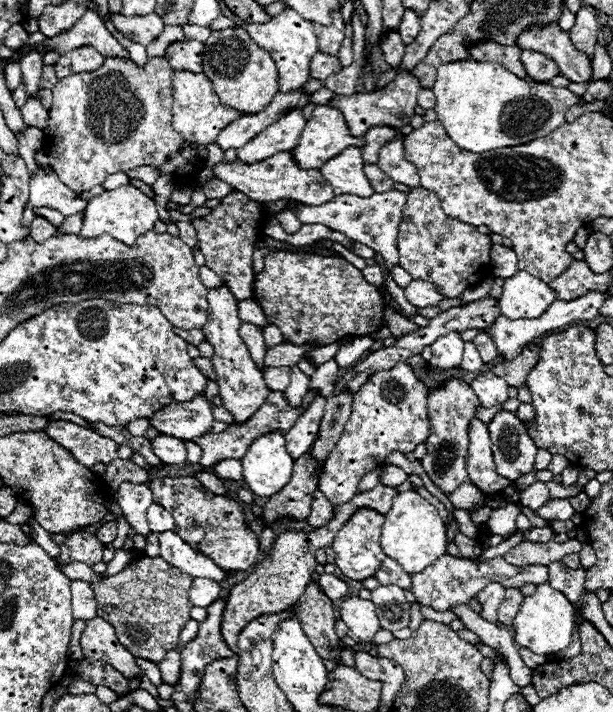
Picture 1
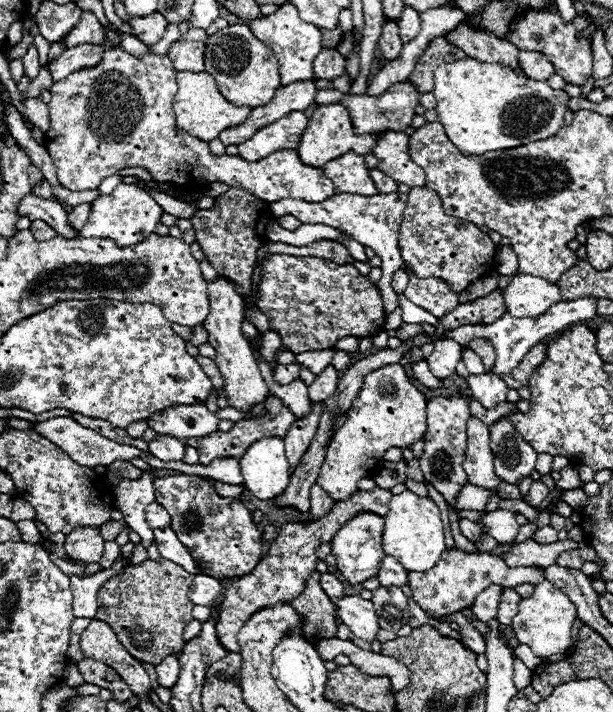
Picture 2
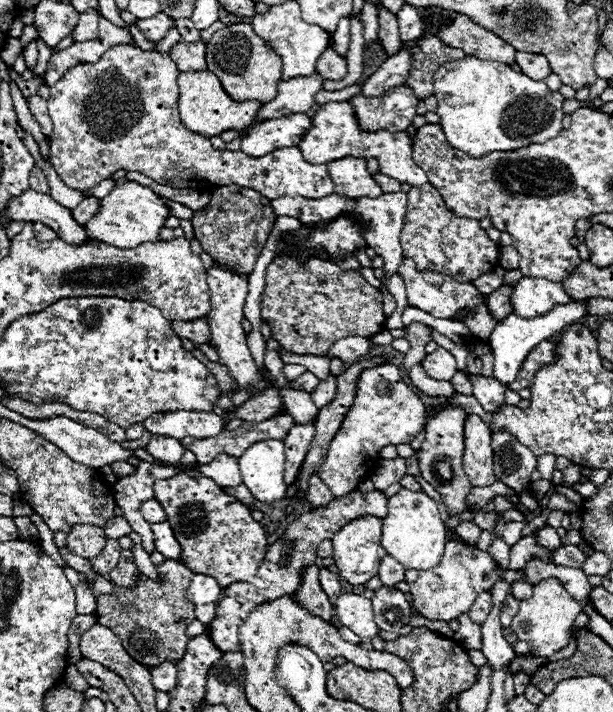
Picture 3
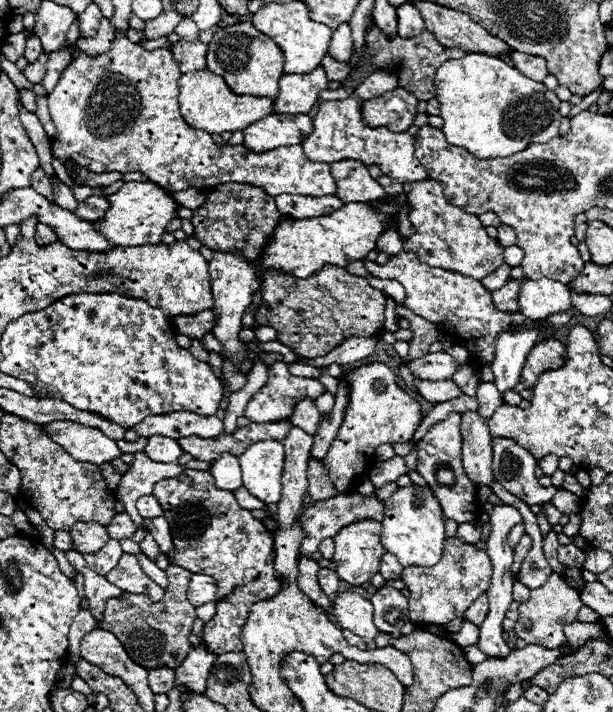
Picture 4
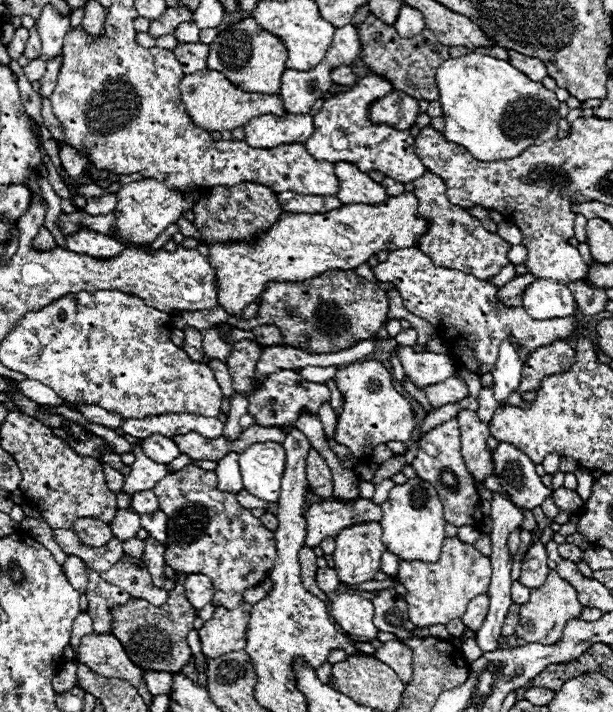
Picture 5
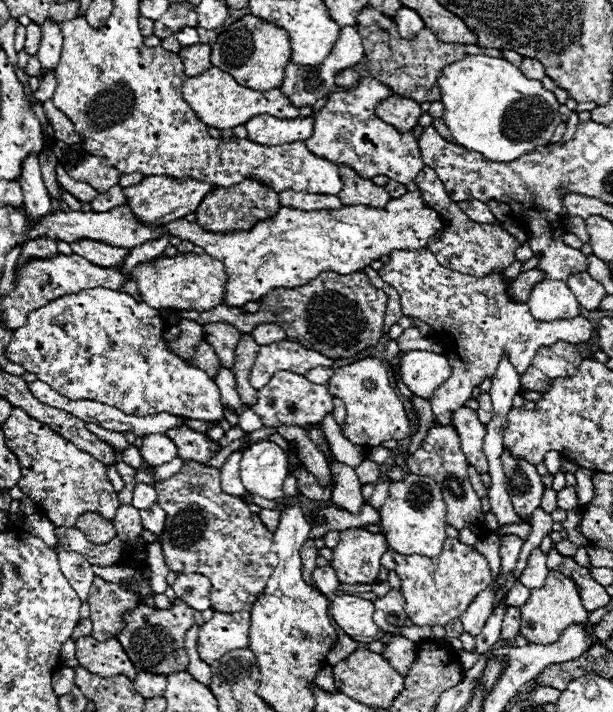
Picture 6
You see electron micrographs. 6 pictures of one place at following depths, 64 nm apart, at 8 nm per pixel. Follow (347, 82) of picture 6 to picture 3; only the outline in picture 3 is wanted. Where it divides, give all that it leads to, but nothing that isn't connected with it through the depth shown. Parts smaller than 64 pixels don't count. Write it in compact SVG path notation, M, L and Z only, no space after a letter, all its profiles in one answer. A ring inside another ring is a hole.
M328 48L320 56L320 62L316 62L316 72L324 80L342 80L346 76L346 60L332 48Z

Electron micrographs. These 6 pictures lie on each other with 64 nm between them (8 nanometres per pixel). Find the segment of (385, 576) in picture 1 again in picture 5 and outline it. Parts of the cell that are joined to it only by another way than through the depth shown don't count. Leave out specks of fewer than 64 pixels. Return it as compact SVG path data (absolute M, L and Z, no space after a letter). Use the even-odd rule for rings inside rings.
M384 554L382 558L382 568L380 568L386 576L396 576L398 574L398 558L394 554Z

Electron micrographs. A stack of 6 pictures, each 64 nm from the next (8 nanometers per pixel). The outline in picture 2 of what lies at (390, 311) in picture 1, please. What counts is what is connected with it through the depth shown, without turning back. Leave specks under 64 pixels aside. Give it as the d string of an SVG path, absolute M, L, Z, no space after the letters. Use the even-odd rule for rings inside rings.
M402 324L402 326L396 330L396 336L402 338L402 340L406 340L406 338L412 338L412 336L420 334L420 330L422 330L420 324Z

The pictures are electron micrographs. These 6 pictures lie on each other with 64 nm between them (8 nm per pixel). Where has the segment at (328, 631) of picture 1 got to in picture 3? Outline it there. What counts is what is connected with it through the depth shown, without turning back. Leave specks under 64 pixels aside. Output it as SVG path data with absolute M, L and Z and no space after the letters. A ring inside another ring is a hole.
M316 566L306 568L306 572L302 576L302 586L300 586L298 594L296 594L296 602L300 606L304 606L308 612L316 614L318 618L324 618L324 622L332 622L332 618L334 618L332 602L324 594L324 590L320 588L318 568Z

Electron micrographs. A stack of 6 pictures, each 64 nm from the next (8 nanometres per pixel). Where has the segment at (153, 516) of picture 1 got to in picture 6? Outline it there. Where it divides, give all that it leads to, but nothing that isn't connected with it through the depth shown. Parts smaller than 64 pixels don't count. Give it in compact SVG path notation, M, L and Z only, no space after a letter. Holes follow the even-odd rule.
M138 484L134 488L132 506L136 506L138 510L150 510L152 504L156 504L156 488L148 484Z

